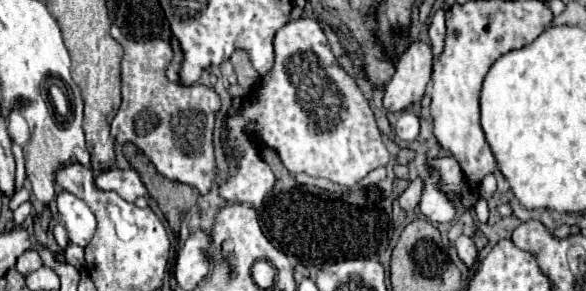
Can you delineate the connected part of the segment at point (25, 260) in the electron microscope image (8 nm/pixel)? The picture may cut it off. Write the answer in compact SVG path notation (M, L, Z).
M32 249L26 251L26 253L22 253L22 255L18 257L16 267L18 267L18 271L20 271L22 275L28 275L28 273L32 273L32 271L36 271L36 269L42 267L40 255L38 255L36 251L32 251Z

